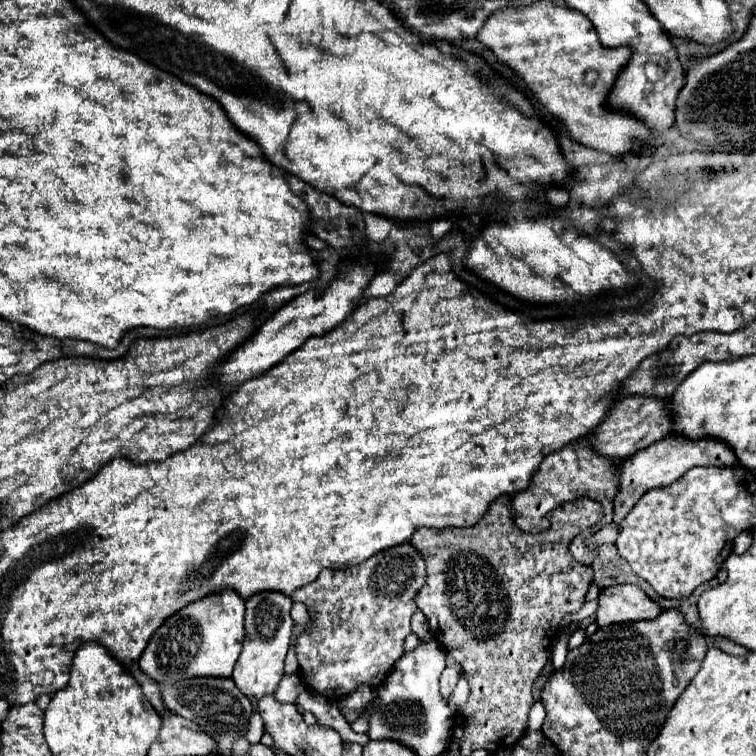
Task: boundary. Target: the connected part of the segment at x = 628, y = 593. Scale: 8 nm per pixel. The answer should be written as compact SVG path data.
M617 584L601 590L599 604L595 612L595 622L599 628L619 622L651 620L661 614L657 602L653 602L635 584Z

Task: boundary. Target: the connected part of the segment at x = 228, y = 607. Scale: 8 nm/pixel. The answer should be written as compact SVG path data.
M225 590L219 596L207 596L185 606L181 612L171 616L149 640L143 656L139 658L139 668L151 680L165 684L177 682L181 678L231 678L238 677L233 670L245 640L243 598L235 596L233 590Z

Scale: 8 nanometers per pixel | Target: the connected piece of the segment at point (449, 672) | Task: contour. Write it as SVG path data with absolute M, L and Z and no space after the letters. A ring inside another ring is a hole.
M445 668L443 674L441 674L441 694L445 700L449 700L453 688L457 686L457 680L459 680L459 672L455 668Z

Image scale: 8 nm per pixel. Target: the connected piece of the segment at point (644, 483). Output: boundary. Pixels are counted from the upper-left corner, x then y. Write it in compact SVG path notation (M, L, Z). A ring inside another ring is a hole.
M681 436L663 438L623 460L621 470L619 470L619 490L613 500L613 510L615 510L613 522L621 524L621 520L631 512L631 508L637 504L637 500L640 500L647 490L669 486L671 482L681 478L689 468L693 468L693 466L729 466L729 464L737 464L737 458L733 456L731 448L727 444L721 444L719 440L711 440L711 438L689 440L689 438L681 438ZM649 468L657 468L657 470L649 472Z

